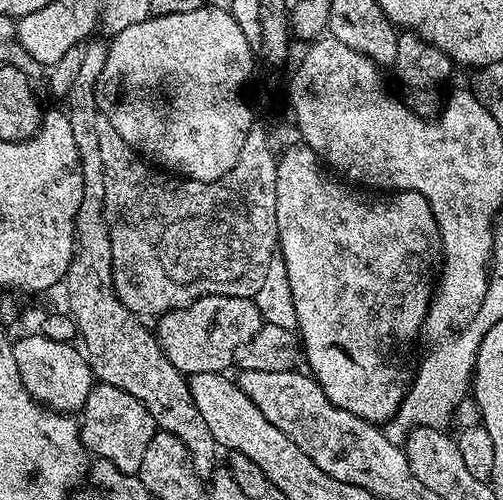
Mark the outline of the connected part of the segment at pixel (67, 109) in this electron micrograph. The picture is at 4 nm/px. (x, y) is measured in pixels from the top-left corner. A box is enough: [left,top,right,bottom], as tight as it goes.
[62,38,218,477]

